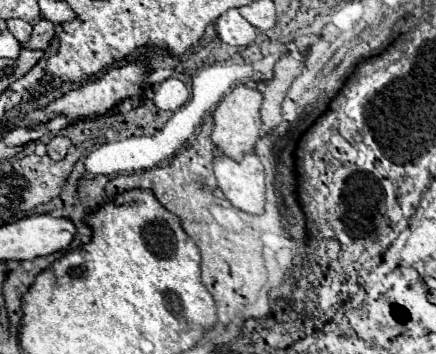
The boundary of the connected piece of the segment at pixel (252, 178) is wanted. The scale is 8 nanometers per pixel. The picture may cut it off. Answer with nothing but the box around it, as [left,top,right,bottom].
[214,152,264,214]

